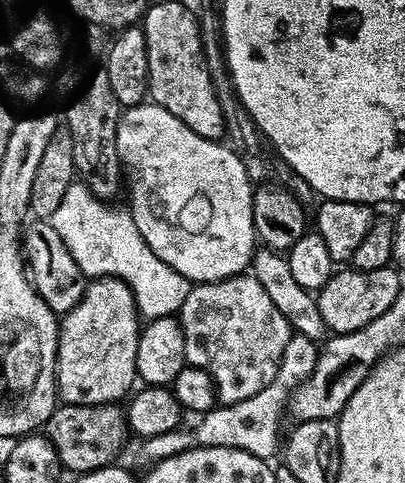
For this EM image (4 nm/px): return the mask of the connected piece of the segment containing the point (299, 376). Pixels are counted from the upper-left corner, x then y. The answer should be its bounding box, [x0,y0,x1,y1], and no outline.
[128,333,321,467]

